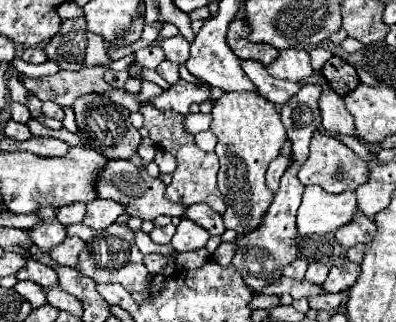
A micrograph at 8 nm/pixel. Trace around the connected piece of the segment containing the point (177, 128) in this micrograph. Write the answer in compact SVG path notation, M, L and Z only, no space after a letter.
M149 103L141 107L141 113L145 117L145 127L149 129L149 137L153 143L157 143L161 149L169 151L175 159L177 159L177 169L173 171L173 181L167 185L165 197L173 203L181 203L181 205L191 205L191 203L207 203L211 209L215 209L217 213L225 213L225 203L223 197L217 189L217 171L219 171L219 163L217 163L217 155L215 153L205 153L201 151L195 141L193 135L183 131L183 115L175 113L175 111L157 111L153 109Z

